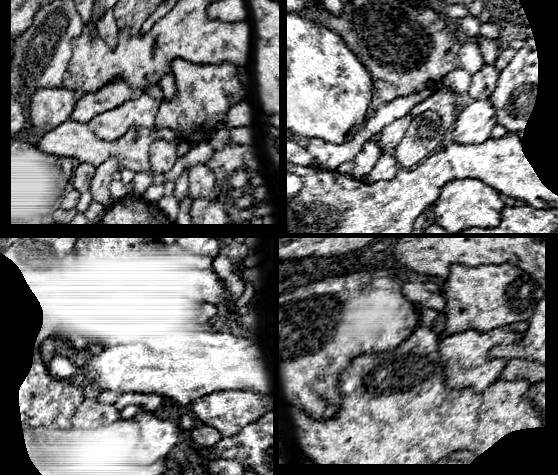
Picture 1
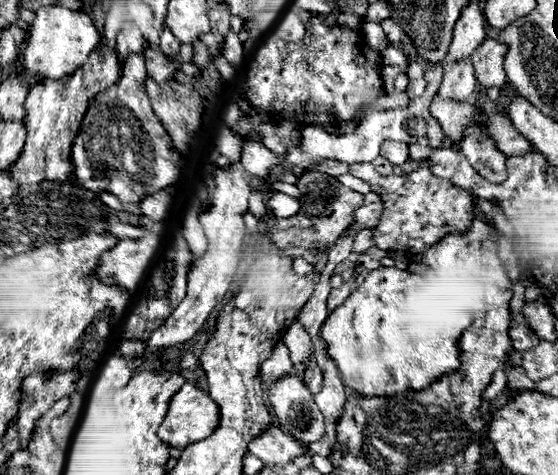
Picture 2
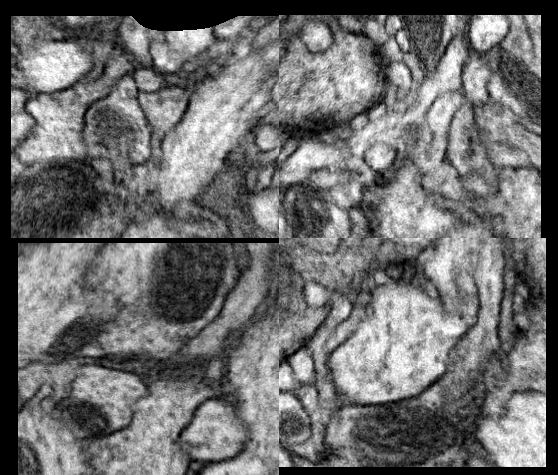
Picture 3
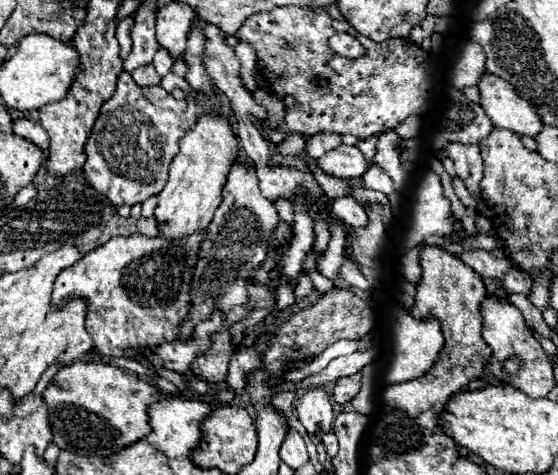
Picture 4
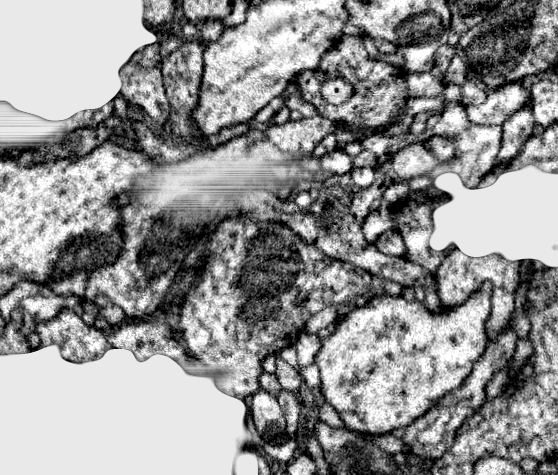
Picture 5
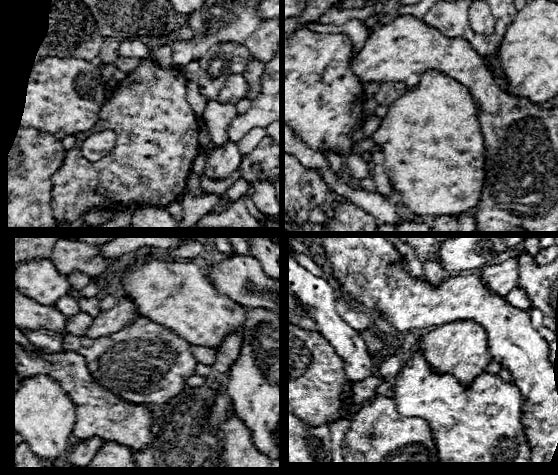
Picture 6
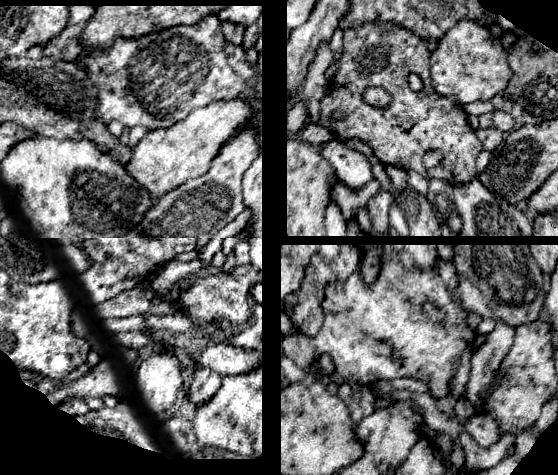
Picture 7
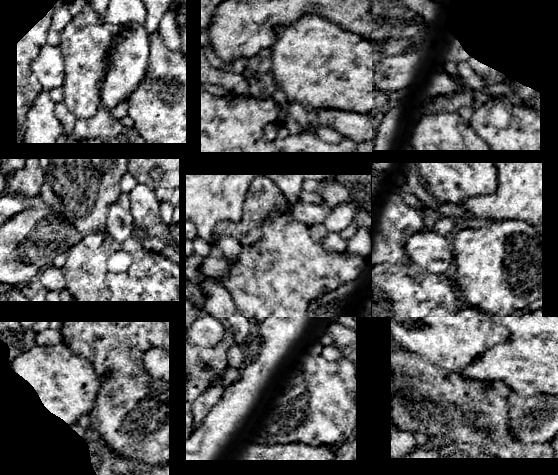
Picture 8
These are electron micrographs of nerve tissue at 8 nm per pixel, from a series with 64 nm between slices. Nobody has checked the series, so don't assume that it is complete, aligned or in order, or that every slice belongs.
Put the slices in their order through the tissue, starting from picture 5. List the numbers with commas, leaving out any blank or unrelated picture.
5, 1, 3, 2, 6, 4, 7, 8

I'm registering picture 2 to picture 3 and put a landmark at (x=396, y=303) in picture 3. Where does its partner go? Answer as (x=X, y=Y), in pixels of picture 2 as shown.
(x=390, y=278)

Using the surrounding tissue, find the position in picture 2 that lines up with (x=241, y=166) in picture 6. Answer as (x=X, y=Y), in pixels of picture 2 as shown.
(x=314, y=178)

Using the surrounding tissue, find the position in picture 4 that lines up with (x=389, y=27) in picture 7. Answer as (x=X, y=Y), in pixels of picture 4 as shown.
(x=270, y=6)

